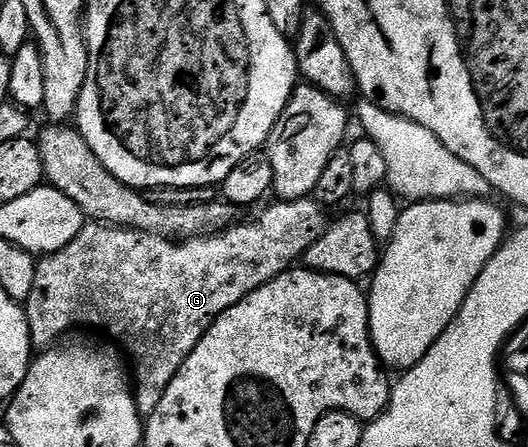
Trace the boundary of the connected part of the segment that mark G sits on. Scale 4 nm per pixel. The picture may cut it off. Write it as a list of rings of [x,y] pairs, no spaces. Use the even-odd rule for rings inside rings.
[[[312,198],[304,200],[278,199],[276,203],[271,205],[270,208],[262,207],[260,209],[262,212],[254,220],[247,221],[246,224],[237,222],[223,232],[214,232],[207,236],[192,236],[189,240],[168,240],[155,234],[137,232],[133,228],[115,228],[112,224],[99,224],[96,222],[86,223],[85,227],[79,230],[79,234],[75,234],[75,238],[71,238],[71,242],[67,242],[67,246],[63,246],[63,250],[53,252],[49,256],[40,257],[37,261],[35,286],[31,289],[31,298],[26,300],[23,305],[34,349],[44,350],[54,347],[64,337],[61,335],[68,328],[77,328],[80,324],[86,324],[89,328],[102,328],[107,335],[114,336],[129,351],[129,356],[133,359],[134,369],[132,368],[131,376],[135,381],[137,409],[141,411],[142,417],[148,418],[159,406],[167,386],[171,386],[171,378],[175,378],[175,374],[179,374],[183,362],[191,354],[191,350],[195,350],[195,346],[201,341],[203,334],[207,334],[209,327],[224,312],[231,310],[231,306],[243,302],[243,298],[247,298],[255,290],[259,290],[264,284],[271,282],[281,272],[288,272],[290,268],[294,267],[304,257],[305,251],[324,234],[327,227],[327,219],[325,220],[327,212],[316,200]]]

